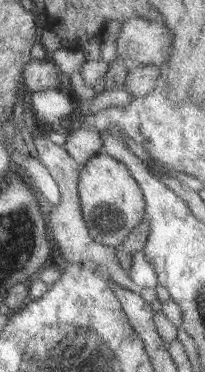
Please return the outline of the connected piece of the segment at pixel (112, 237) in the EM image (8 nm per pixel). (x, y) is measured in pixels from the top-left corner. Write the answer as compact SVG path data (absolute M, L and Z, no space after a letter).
M99 152L90 158L79 173L78 193L83 218L95 242L107 248L122 244L146 215L146 202L136 178L122 162Z

